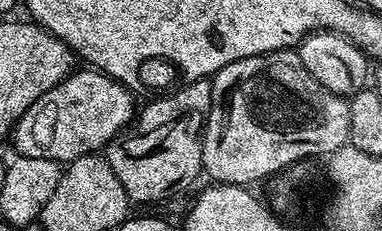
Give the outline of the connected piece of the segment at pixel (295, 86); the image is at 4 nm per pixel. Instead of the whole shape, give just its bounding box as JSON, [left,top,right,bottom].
[203,48,348,187]

